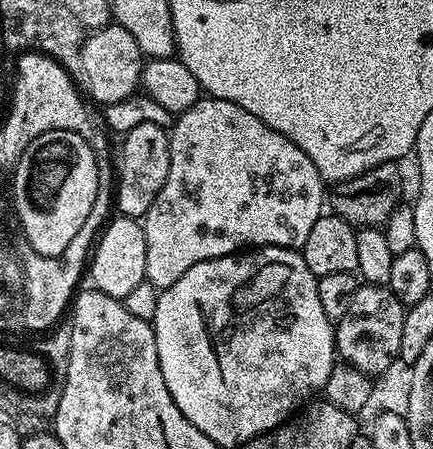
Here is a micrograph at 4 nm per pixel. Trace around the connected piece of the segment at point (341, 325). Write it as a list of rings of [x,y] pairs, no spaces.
[[[361,284],[349,302],[348,311],[335,324],[336,353],[348,365],[368,376],[385,370],[399,354],[406,307],[384,285]]]

